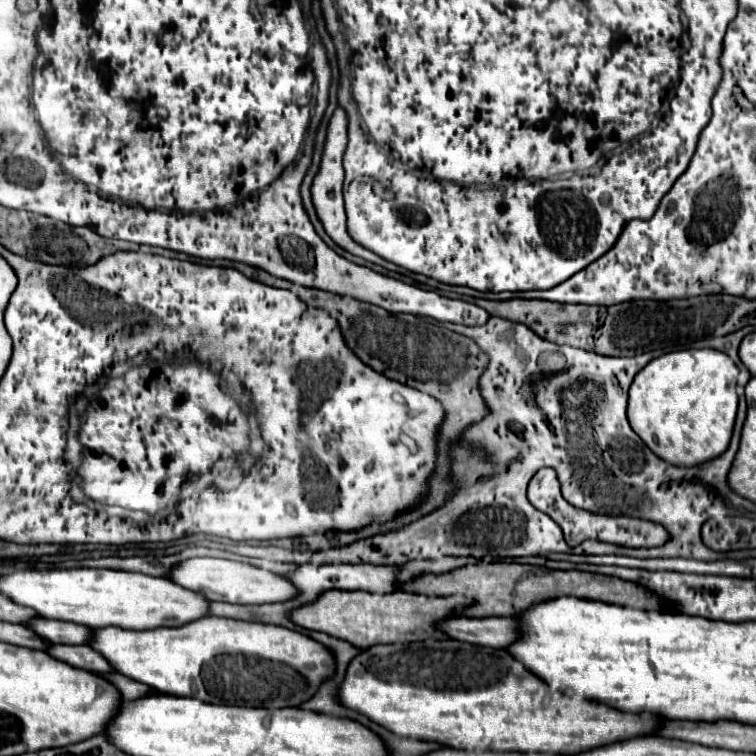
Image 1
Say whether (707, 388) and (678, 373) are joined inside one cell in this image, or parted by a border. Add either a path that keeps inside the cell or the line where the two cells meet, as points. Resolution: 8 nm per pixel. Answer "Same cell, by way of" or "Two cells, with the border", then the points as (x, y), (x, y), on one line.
Same cell, by way of (707, 387)

